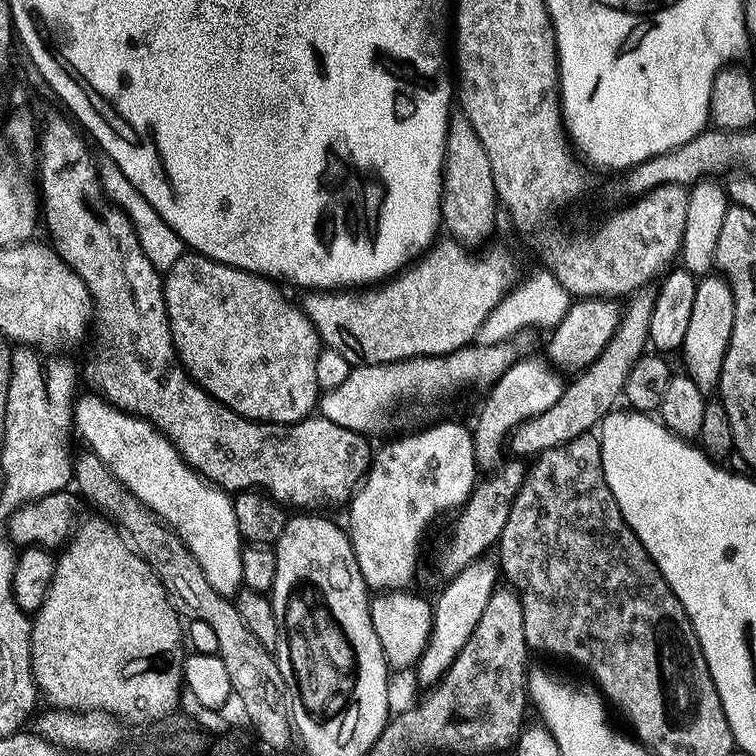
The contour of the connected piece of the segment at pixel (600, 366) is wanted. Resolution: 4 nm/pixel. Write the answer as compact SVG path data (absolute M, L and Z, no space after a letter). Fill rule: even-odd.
M652 286L637 288L627 297L620 318L616 321L616 329L612 331L612 337L608 339L596 360L583 370L577 371L576 377L565 383L564 393L554 406L540 414L534 414L529 420L521 421L511 430L510 443L512 442L514 455L534 458L546 449L576 438L578 434L592 432L600 421L613 411L612 403L621 399L630 370L649 347L650 314L654 314L655 301L656 288Z

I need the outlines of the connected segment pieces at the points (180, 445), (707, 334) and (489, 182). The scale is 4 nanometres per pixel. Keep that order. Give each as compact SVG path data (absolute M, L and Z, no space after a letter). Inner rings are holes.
M48 112L39 121L37 131L37 147L36 156L38 160L38 172L40 174L40 200L42 204L42 218L48 222L48 228L52 231L51 243L56 252L64 259L65 264L76 273L76 277L86 286L86 290L92 299L92 311L94 313L94 332L96 328L96 336L105 344L108 349L101 354L97 360L92 360L84 368L84 376L82 372L82 380L89 384L93 393L99 394L108 401L109 404L116 408L121 408L130 416L140 416L143 420L149 420L152 425L160 432L168 437L168 441L172 443L178 451L180 457L189 464L195 472L200 473L206 480L212 481L218 488L224 489L229 494L237 494L248 489L259 489L263 493L267 493L281 506L289 506L288 504L316 504L319 500L329 500L332 504L343 505L355 493L358 485L368 475L368 468L372 465L374 448L368 445L368 436L363 432L355 432L346 426L338 426L338 422L330 422L326 417L319 414L305 416L303 420L294 422L293 424L264 424L261 420L247 420L245 416L239 416L233 408L227 408L220 400L215 400L213 396L201 388L191 376L184 370L180 357L176 354L176 348L172 344L172 335L170 334L170 326L168 325L168 315L166 314L166 302L164 301L164 282L162 272L151 265L150 259L146 258L146 254L142 252L142 247L138 242L138 235L134 232L134 226L122 209L117 208L111 201L105 199L100 189L100 179L97 174L97 165L95 159L86 148L85 142L82 140L83 135L79 129L69 120L69 122L58 112Z
M719 274L701 275L696 281L694 310L686 326L682 355L684 355L684 364L688 367L685 368L686 375L698 386L698 390L702 390L705 394L717 391L722 362L726 358L726 350L733 330L734 294L731 285Z
M459 110L453 111L448 117L444 147L444 177L440 191L440 219L443 231L448 231L445 233L451 239L457 240L469 249L479 249L491 241L488 239L496 228L496 208L498 212L490 154L486 154L486 146L482 146L478 134L474 134L470 118L466 118Z

